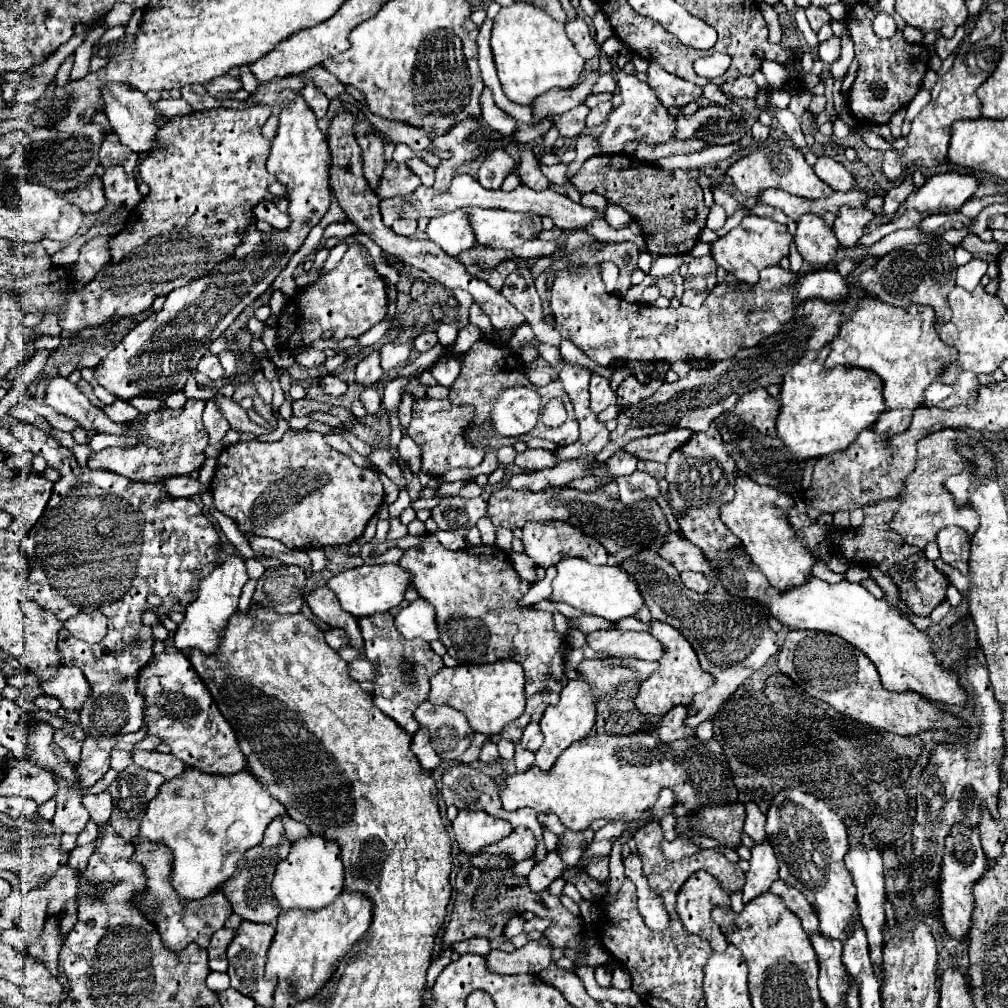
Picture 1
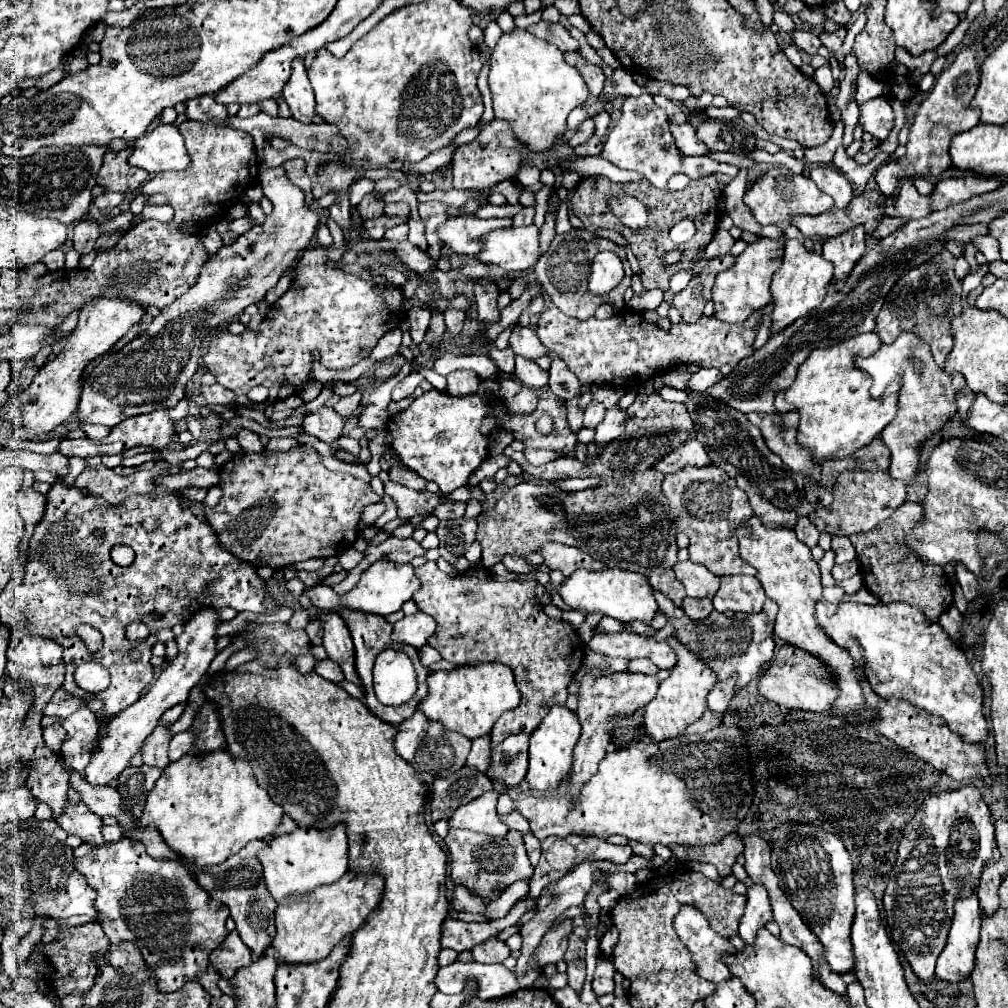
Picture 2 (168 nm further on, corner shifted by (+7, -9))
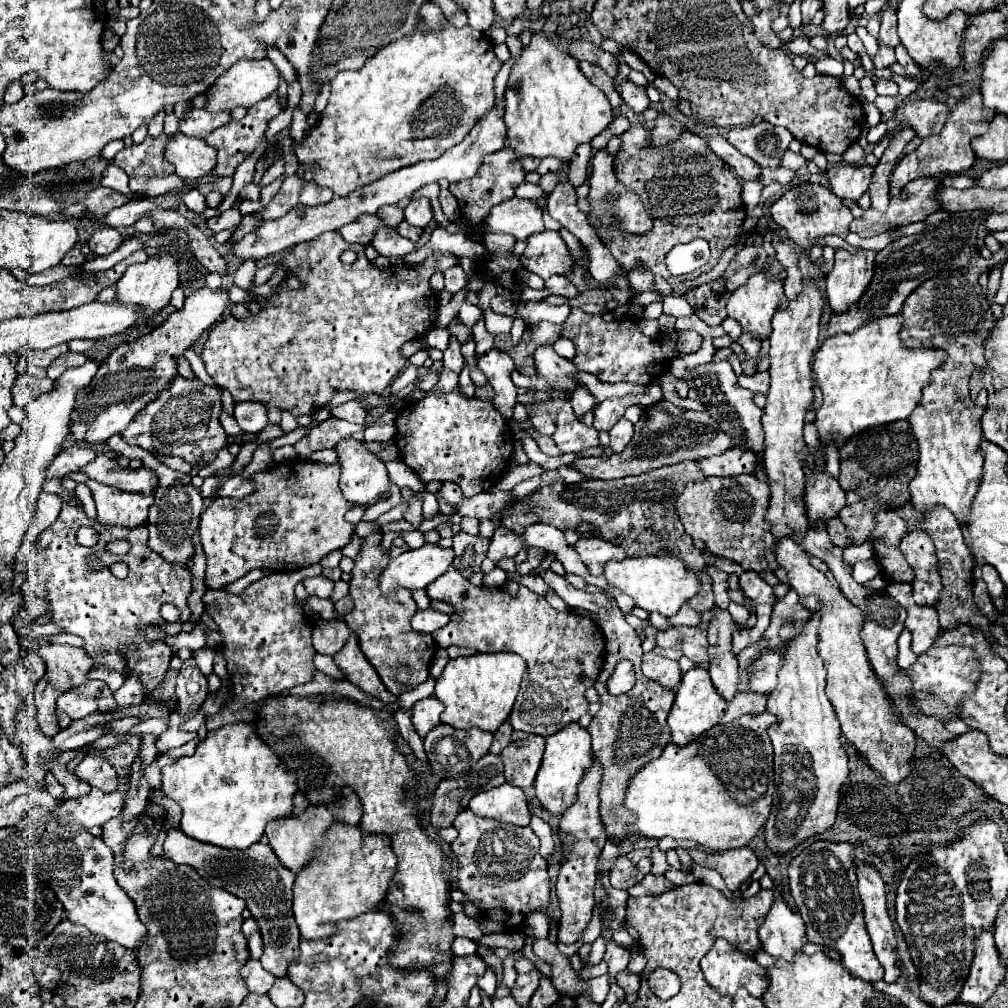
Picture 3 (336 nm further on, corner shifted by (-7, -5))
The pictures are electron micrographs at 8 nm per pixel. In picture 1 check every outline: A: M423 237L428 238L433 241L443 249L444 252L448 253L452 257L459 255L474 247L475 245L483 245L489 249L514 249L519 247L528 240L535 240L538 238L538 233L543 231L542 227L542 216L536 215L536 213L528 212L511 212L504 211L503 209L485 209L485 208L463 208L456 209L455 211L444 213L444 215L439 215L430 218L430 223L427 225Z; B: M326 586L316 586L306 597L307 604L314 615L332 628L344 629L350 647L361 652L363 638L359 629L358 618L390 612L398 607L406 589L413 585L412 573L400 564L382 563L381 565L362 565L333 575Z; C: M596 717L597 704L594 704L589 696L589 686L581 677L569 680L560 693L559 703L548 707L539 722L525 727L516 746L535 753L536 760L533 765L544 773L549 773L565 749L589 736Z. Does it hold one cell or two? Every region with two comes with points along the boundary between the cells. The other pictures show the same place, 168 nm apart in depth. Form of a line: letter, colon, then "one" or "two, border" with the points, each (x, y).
A: two, border (465, 208), (464, 210), (469, 218), (477, 243)
B: two, border (326, 586), (335, 594), (339, 604), (357, 618)
C: two, border (539, 722), (538, 726), (542, 735), (542, 742), (535, 753)

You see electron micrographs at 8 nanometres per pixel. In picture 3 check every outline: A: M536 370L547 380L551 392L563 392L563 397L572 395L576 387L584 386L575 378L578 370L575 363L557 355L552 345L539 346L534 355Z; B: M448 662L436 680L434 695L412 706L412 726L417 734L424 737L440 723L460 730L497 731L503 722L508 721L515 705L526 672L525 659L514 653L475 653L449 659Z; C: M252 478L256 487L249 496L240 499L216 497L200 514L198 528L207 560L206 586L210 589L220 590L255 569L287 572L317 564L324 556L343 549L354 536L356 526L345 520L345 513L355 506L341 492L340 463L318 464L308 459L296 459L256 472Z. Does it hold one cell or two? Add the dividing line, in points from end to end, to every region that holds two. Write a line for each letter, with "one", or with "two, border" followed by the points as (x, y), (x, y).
A: one
B: two, border (434, 694), (443, 705), (439, 717), (440, 722)
C: one

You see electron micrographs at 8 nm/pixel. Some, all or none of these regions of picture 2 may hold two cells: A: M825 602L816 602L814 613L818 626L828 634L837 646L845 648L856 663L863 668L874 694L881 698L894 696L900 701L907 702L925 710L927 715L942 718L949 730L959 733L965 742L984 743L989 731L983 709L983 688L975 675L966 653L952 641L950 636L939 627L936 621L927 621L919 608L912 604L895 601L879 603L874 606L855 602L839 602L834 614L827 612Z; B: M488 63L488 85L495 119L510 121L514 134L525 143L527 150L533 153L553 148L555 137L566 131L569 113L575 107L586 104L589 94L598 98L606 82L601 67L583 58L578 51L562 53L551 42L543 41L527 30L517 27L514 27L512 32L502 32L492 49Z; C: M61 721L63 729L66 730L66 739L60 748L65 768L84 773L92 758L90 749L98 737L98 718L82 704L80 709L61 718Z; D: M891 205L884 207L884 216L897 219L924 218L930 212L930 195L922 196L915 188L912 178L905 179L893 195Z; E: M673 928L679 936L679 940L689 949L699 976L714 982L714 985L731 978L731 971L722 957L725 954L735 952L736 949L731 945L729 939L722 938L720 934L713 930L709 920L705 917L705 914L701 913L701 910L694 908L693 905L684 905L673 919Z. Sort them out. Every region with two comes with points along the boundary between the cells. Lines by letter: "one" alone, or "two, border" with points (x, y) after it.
A: one
B: two, border (564, 53), (564, 58), (579, 72), (590, 93)
C: one
D: one
E: one

